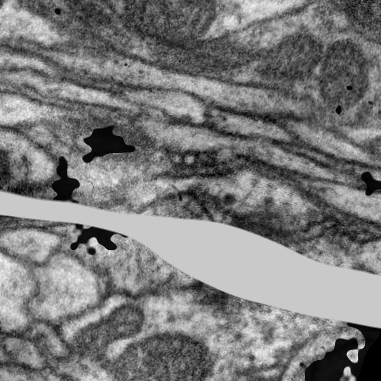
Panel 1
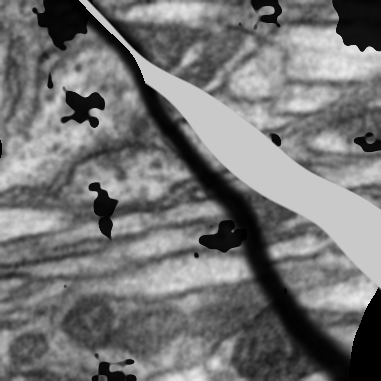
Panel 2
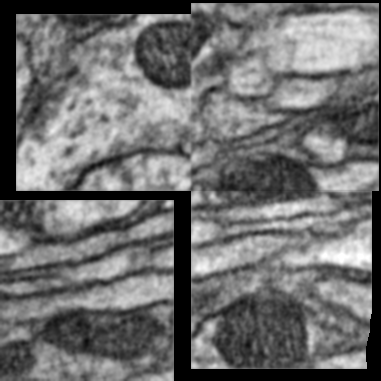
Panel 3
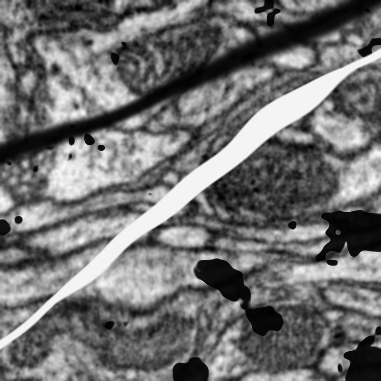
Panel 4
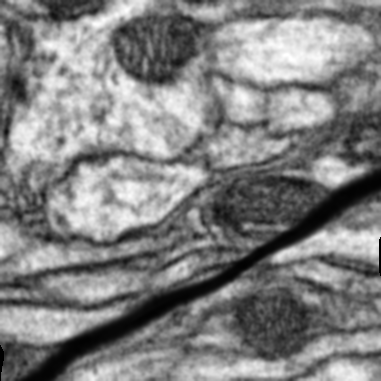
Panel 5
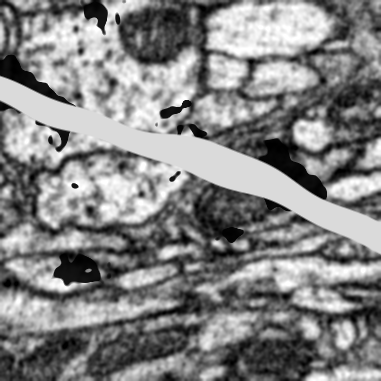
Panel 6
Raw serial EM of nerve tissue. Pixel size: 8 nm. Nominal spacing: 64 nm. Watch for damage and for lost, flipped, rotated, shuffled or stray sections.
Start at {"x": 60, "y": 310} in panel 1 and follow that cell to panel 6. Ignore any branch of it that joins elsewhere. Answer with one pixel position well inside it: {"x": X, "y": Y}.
{"x": 223, "y": 73}

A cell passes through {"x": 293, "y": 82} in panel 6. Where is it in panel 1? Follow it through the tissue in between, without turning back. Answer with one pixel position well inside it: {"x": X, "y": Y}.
{"x": 34, "y": 244}

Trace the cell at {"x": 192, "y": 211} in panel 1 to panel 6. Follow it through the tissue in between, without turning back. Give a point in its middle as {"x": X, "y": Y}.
{"x": 218, "y": 112}

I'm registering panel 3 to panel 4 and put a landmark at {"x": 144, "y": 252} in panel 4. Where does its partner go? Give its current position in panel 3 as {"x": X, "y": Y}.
{"x": 122, "y": 284}

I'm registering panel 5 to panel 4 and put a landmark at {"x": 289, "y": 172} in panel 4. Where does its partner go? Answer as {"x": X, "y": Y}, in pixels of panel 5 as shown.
{"x": 293, "y": 199}

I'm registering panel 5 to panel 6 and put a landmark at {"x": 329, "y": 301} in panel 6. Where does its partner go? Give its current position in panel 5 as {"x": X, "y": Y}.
{"x": 318, "y": 270}

